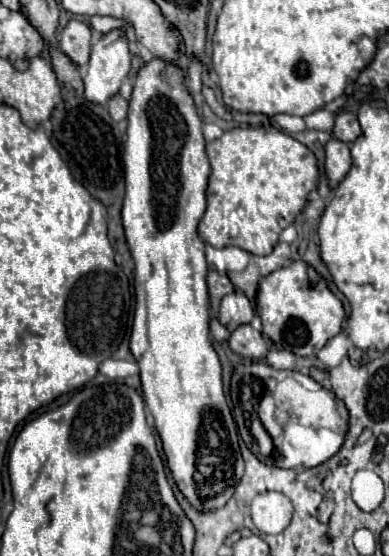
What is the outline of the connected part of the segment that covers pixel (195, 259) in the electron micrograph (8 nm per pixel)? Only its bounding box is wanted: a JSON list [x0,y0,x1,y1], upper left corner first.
[122,58,242,510]

